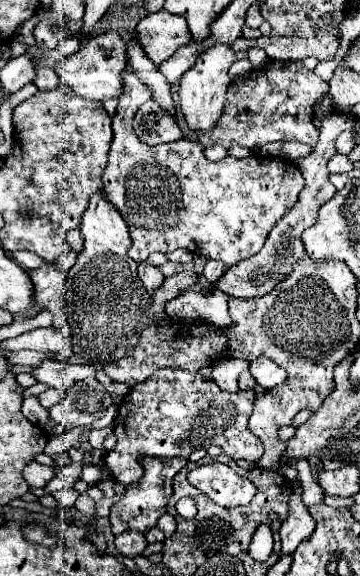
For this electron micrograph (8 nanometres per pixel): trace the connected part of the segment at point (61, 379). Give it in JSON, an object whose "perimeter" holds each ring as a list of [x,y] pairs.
{"perimeter":[[[46,360],[38,368],[34,368],[32,376],[38,382],[44,382],[52,388],[58,388],[66,392],[72,384],[88,378],[94,374],[92,366],[74,366],[74,364],[62,364],[60,360]]]}

